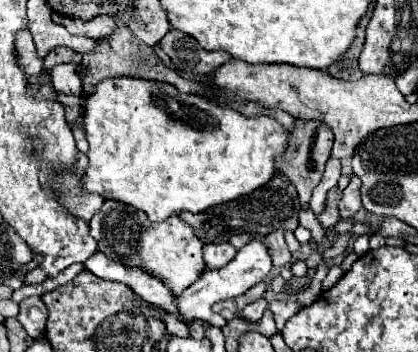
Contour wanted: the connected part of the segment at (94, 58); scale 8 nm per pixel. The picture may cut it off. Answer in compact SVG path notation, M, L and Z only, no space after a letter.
M114 16L116 22L116 30L110 36L104 36L100 42L96 42L94 50L90 54L84 54L84 96L88 96L88 92L104 78L112 78L112 76L136 76L136 78L146 78L146 80L160 80L160 82L170 82L172 86L176 86L182 92L188 94L198 94L198 82L186 80L182 76L178 76L178 72L166 68L162 64L162 60L156 56L156 52L142 44L140 40L136 40L136 36L126 28L126 24L122 20L118 20L118 16Z

